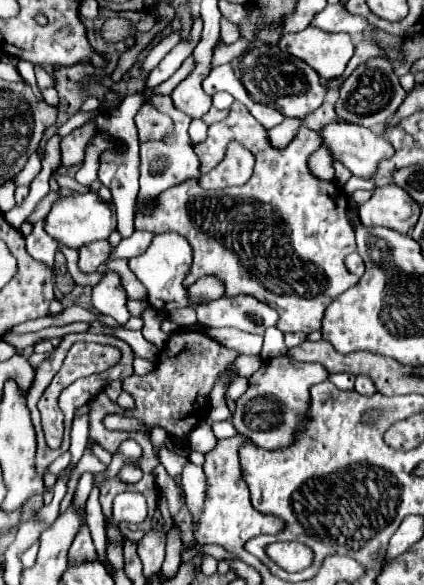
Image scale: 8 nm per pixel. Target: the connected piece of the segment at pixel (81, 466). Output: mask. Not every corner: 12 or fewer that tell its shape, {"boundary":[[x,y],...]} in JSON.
{"boundary":[[89,451],[79,459],[67,484],[67,493],[61,501],[61,511],[67,509],[76,484],[83,471],[93,475],[105,473],[103,465]]}

